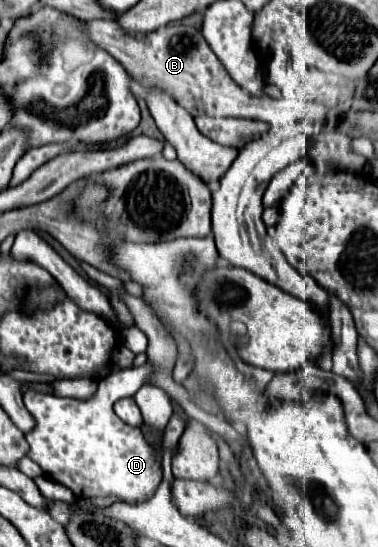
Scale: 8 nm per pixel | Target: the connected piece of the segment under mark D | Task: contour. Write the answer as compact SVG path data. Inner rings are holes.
M150 363L114 371L100 379L98 393L86 401L28 389L24 393L24 405L36 421L34 429L26 433L30 445L28 457L40 465L46 477L68 487L76 497L118 497L132 505L146 503L162 481L160 457L146 443L140 429L116 417L112 405L122 397L132 397L152 372Z

